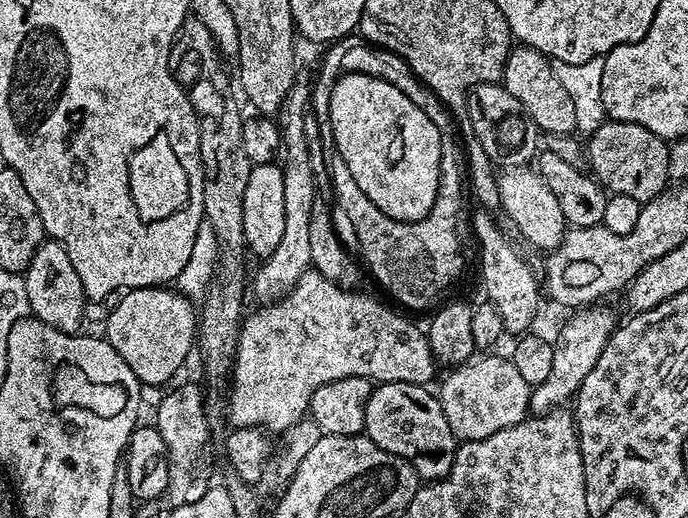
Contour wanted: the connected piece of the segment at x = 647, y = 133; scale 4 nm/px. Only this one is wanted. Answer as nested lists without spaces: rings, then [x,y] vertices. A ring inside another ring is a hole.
[[[620,120],[603,121],[586,144],[588,166],[593,177],[609,193],[625,194],[641,204],[665,193],[666,184],[671,179],[669,150],[669,143],[663,137],[637,123],[622,123]]]

